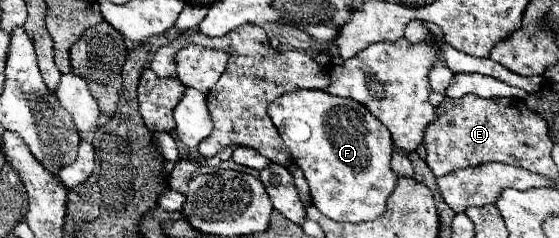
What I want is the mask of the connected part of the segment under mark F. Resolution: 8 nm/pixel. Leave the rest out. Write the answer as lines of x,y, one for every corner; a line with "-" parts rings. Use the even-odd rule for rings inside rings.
295,90
269,104
267,114
305,172
313,206
323,216
335,222
365,222
385,212
385,202
397,184
389,166
393,144
387,128
367,108
323,90

